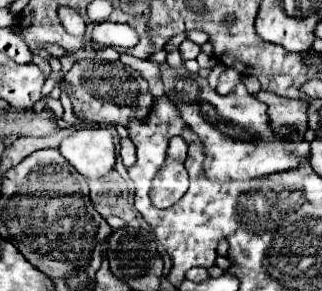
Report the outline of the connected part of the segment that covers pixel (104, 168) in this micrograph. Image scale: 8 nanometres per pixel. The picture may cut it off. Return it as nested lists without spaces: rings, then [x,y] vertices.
[[[75,129],[61,141],[59,151],[85,179],[99,179],[107,175],[115,165],[115,145],[111,129]]]

